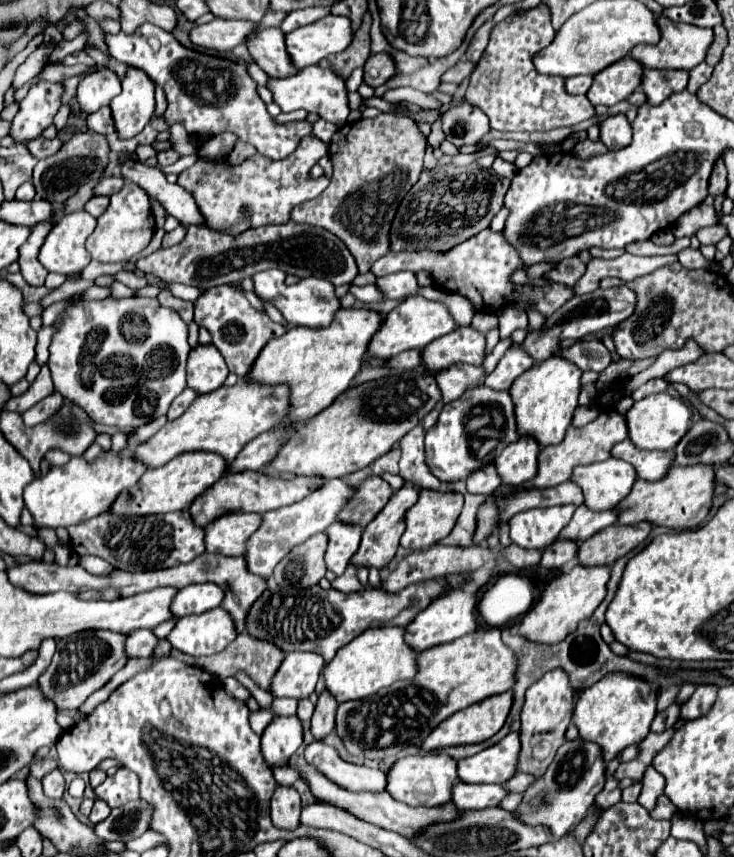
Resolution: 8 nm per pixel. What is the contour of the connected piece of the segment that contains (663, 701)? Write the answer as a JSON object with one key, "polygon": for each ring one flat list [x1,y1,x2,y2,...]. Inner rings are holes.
{"polygon":[[671,685,667,689,661,689,659,693,659,701,657,701,657,711,663,711,667,709,673,701,675,701,675,695,679,693,679,685]]}

